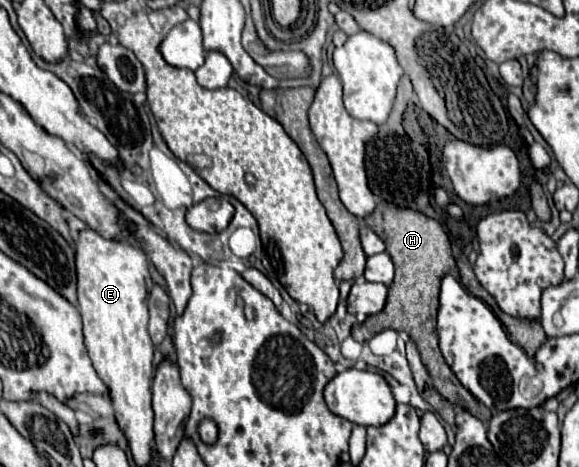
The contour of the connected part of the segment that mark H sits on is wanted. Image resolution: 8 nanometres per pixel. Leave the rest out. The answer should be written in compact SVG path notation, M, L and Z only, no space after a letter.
M379 204L373 214L365 218L367 226L373 226L377 230L377 236L385 242L387 254L391 256L395 264L395 280L389 286L389 296L383 312L379 314L379 320L385 328L393 328L399 332L407 332L409 338L417 344L421 360L433 378L433 384L437 392L447 398L451 404L457 404L465 410L469 410L473 416L481 418L481 422L487 422L491 418L491 412L477 400L473 394L461 386L457 376L447 366L441 350L439 340L435 334L435 318L439 308L439 292L441 292L441 278L445 274L457 276L455 258L451 256L451 244L447 238L447 232L443 226L427 218L425 214L411 210L411 208L397 208L389 204Z

